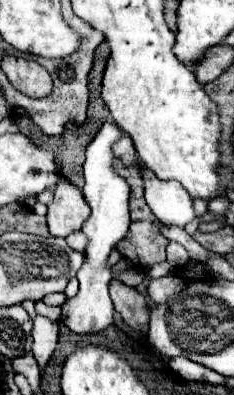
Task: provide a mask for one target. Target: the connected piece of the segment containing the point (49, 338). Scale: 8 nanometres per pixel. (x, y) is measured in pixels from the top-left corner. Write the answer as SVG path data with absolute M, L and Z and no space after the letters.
M37 314L33 318L33 330L31 330L31 338L33 338L33 354L39 362L41 368L45 368L45 364L49 362L53 350L55 350L55 344L57 344L57 322Z

